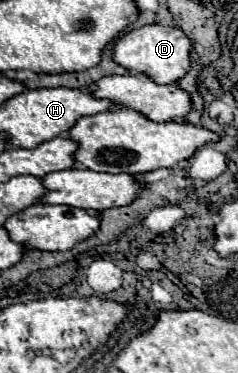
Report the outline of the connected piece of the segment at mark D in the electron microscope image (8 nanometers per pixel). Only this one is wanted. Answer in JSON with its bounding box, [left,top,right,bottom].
[114,25,192,83]

